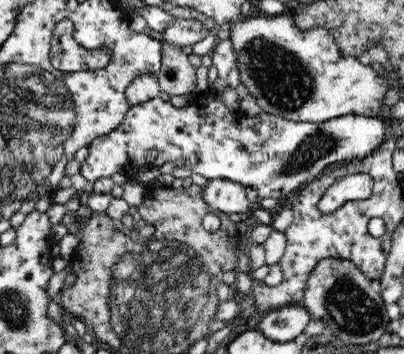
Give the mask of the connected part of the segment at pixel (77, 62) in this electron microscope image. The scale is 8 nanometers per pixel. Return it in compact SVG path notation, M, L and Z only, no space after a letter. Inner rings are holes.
M71 21L58 22L53 32L50 48L50 63L63 72L97 70L106 67L111 60L111 49L82 48L73 38Z

